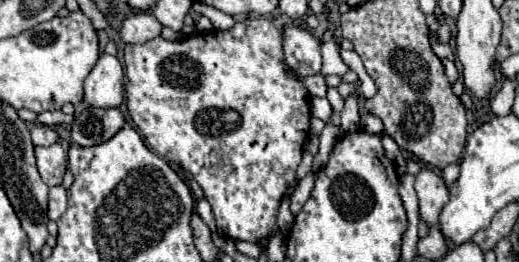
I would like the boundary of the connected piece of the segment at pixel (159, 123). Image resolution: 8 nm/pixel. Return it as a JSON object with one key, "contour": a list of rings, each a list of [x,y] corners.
{"contour":[[[247,18],[245,22],[235,22],[231,30],[215,30],[211,34],[193,34],[193,36],[173,40],[173,42],[163,40],[163,38],[153,38],[145,44],[127,44],[125,46],[125,76],[127,76],[127,84],[125,84],[127,110],[135,126],[143,134],[145,144],[151,150],[155,150],[159,156],[163,156],[165,160],[181,166],[185,172],[189,172],[199,182],[207,202],[211,204],[217,230],[233,240],[247,240],[247,242],[257,242],[259,238],[277,230],[277,224],[275,224],[277,210],[279,210],[283,192],[287,184],[295,178],[295,170],[301,162],[303,144],[309,134],[309,118],[311,118],[311,108],[309,108],[311,100],[309,100],[305,82],[301,76],[293,78],[291,70],[283,62],[281,30],[273,26],[273,22],[269,22],[267,18]]]}

